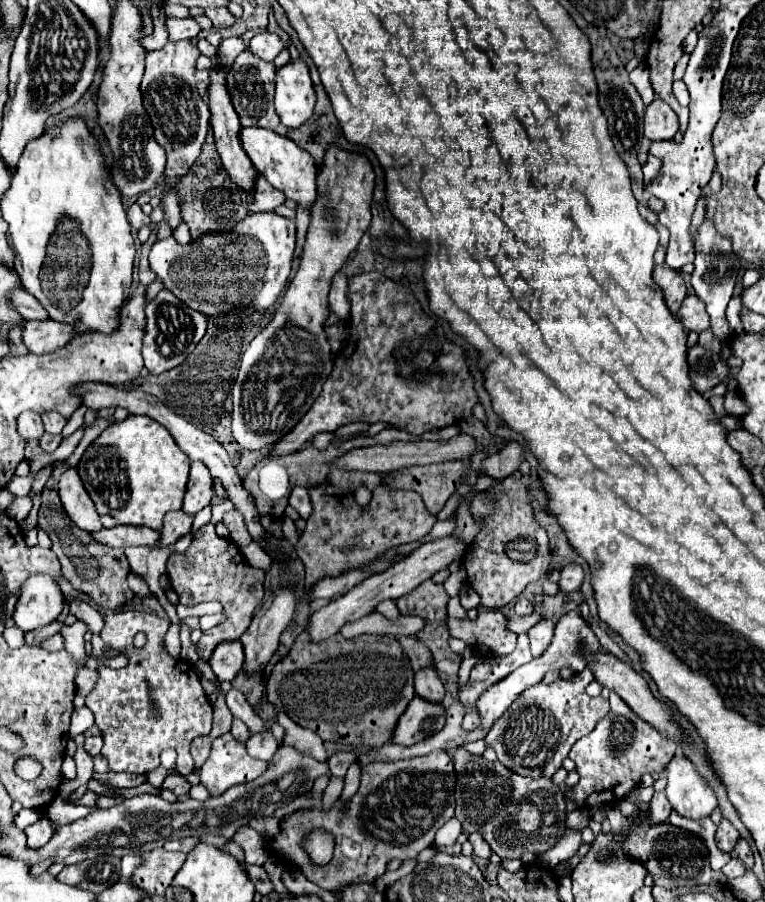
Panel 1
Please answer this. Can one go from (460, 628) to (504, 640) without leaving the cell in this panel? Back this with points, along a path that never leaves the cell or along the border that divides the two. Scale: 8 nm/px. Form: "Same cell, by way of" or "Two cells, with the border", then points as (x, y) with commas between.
Same cell, by way of (482, 634)

